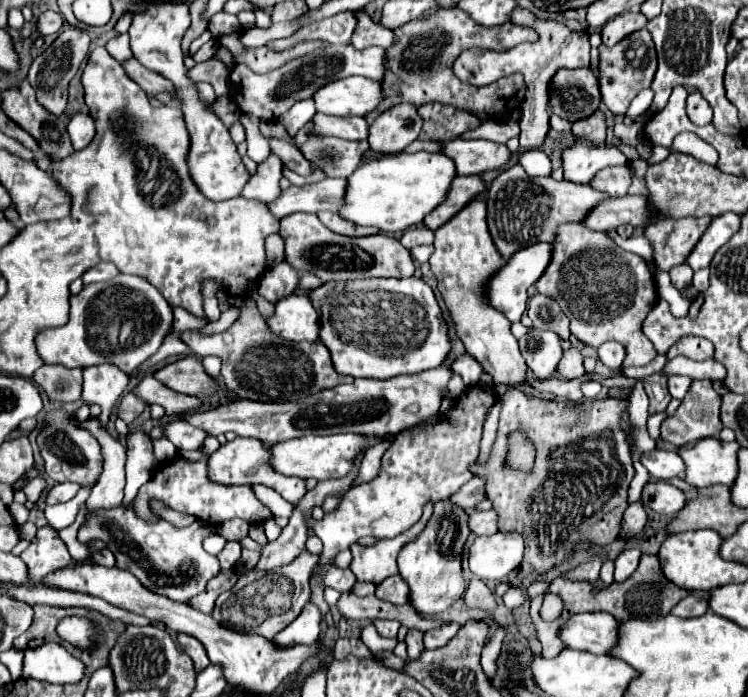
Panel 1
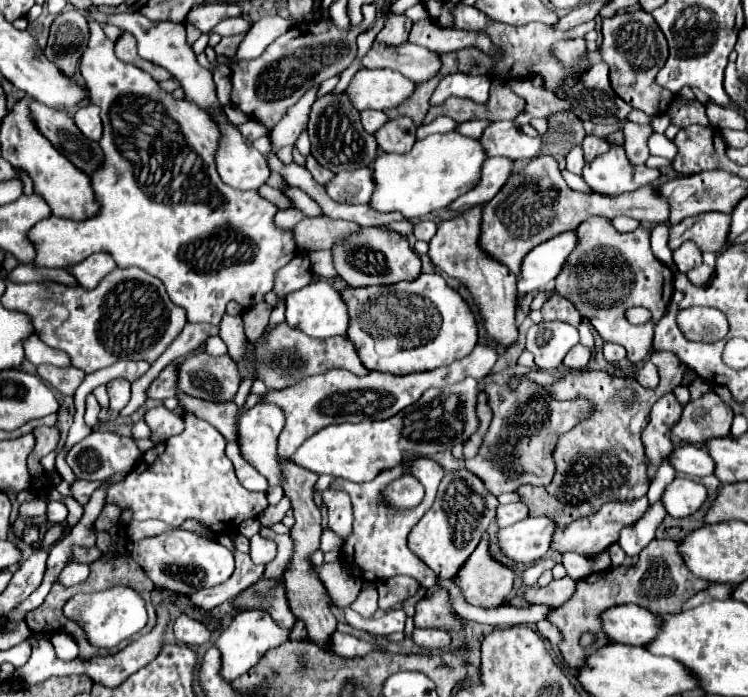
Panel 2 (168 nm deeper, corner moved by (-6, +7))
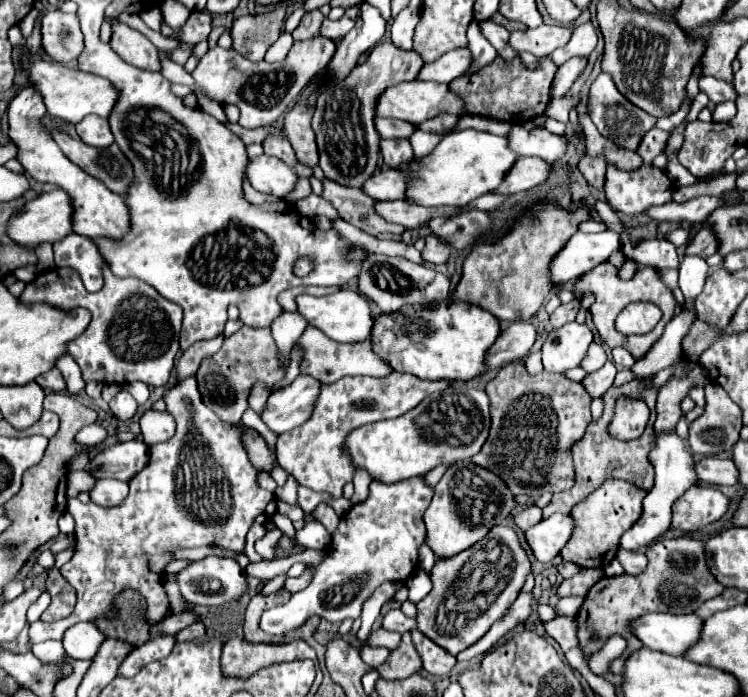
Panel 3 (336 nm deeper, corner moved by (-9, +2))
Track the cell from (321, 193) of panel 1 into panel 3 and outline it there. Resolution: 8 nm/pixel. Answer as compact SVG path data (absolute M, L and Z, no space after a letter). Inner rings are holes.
M396 169L376 171L370 179L366 179L362 191L374 201L404 199L404 175Z

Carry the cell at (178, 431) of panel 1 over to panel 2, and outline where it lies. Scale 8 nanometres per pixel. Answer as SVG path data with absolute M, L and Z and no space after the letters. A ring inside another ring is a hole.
M157 406L145 412L145 424L151 428L149 440L153 444L165 442L169 436L179 434L183 430L183 416L179 412L171 412L165 406Z

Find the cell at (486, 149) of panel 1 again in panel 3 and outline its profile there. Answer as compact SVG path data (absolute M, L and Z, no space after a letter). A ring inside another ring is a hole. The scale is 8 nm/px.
M514 125L506 135L508 147L518 157L540 157L544 161L558 161L566 151L564 135L552 135L546 129L524 129L522 125Z

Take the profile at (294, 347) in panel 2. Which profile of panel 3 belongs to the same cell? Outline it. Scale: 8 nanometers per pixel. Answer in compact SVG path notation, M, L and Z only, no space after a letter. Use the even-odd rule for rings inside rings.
M306 327L302 337L296 341L296 347L302 349L302 353L304 353L304 357L300 361L300 375L310 375L320 383L334 383L344 375L384 377L392 371L392 369L388 369L388 365L384 365L384 361L380 361L372 353L372 345L368 339L360 341L360 343L338 343L338 341L324 337L324 333L320 333L316 327Z

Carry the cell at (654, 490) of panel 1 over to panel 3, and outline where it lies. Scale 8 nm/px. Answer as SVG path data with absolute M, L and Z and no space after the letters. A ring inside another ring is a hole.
M692 485L684 497L672 507L672 527L682 531L696 531L718 521L728 509L728 497L714 487Z

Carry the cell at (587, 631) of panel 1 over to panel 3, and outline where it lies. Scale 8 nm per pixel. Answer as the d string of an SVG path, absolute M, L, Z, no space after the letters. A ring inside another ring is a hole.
M648 613L632 621L632 633L652 651L668 655L682 655L696 643L702 619L692 615L664 615Z

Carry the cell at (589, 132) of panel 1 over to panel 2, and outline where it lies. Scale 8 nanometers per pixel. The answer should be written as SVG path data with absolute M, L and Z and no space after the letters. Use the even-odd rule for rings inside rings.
M587 134L585 136L585 140L583 140L583 150L585 150L585 162L589 162L589 160L595 160L597 156L601 156L603 152L607 152L611 146L603 140L603 138L599 138L599 136L595 136L595 134Z

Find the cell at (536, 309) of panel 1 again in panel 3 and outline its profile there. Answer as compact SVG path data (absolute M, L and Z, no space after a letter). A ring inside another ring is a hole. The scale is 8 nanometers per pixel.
M570 301L568 305L560 305L552 315L550 315L550 323L554 329L566 325L566 323L572 323L576 319L576 313L578 313L578 307L580 307L580 301Z

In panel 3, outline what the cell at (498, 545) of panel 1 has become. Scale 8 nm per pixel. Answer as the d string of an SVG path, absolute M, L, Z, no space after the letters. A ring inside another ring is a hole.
M554 513L530 527L524 535L534 557L540 563L550 563L556 555L560 555L562 547L572 535L572 519L568 515Z

